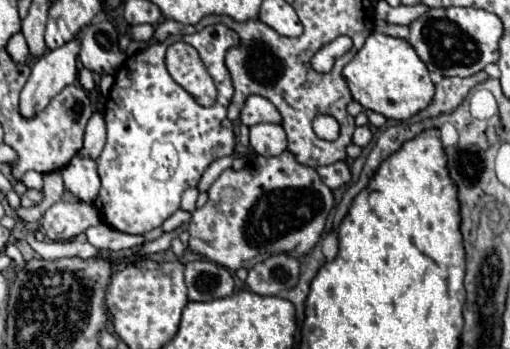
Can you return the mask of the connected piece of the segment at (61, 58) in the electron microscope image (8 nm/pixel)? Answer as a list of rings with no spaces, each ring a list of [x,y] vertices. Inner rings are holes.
[[[77,39],[65,43],[55,51],[47,51],[41,59],[35,61],[31,77],[27,79],[21,91],[19,113],[21,117],[35,117],[41,113],[49,101],[67,85],[77,81],[75,59],[79,53]]]

